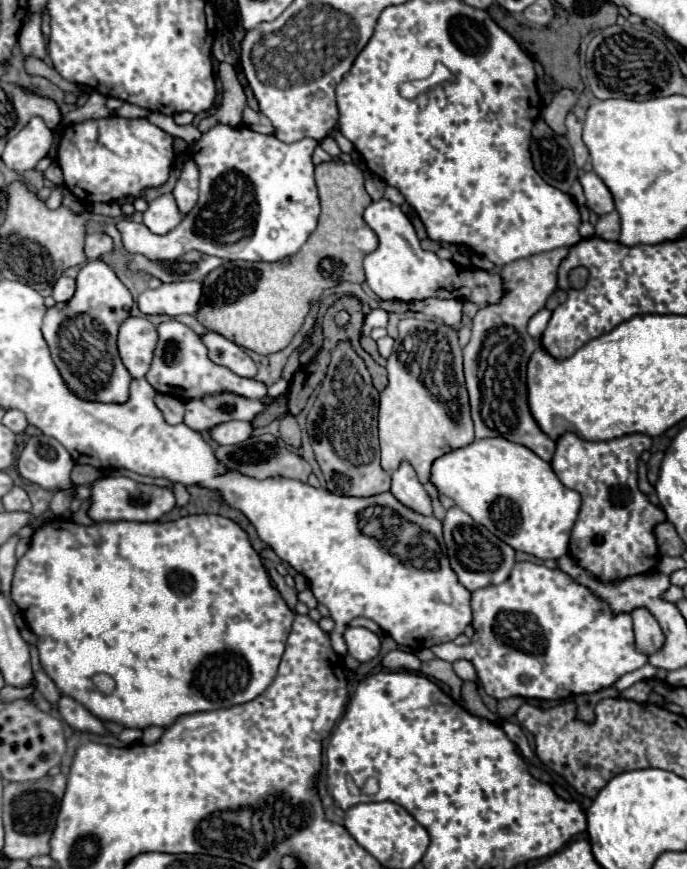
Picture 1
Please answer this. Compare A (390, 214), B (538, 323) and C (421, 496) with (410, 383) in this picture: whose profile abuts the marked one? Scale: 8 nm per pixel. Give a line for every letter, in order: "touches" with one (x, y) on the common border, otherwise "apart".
A: apart
B: apart
C: touches (418, 481)

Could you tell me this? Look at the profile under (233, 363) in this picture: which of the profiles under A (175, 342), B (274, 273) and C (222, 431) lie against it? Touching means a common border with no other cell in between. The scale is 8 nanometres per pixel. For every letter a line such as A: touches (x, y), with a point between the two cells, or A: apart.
A: touches (221, 365)
B: touches (220, 334)
C: apart

